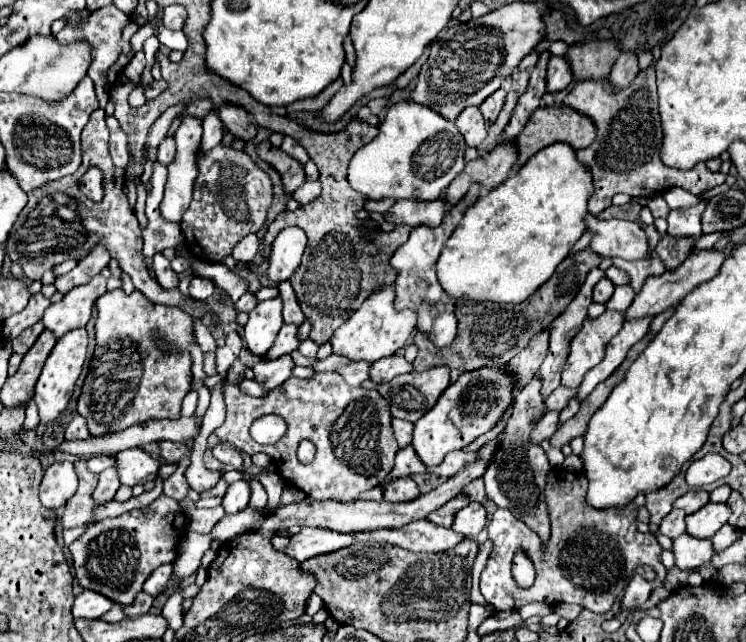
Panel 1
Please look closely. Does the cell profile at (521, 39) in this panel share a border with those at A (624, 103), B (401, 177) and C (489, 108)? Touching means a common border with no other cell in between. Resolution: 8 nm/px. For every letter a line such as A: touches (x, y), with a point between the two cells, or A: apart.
A: apart
B: touches (431, 107)
C: touches (488, 95)

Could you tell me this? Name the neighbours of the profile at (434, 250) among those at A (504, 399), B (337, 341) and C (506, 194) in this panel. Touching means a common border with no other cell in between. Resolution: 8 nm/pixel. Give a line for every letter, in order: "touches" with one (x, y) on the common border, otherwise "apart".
A: apart
B: touches (404, 308)
C: touches (444, 247)

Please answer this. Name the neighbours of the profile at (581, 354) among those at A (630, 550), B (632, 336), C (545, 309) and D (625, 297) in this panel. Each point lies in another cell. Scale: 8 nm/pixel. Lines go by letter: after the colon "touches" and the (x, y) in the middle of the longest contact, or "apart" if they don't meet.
A: apart
B: touches (604, 354)
C: apart
D: touches (615, 309)

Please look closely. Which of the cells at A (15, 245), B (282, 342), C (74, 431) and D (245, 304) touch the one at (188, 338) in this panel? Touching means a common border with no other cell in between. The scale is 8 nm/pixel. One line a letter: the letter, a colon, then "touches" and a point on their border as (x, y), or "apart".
A: touches (155, 302)
B: apart
C: touches (86, 423)
D: apart

